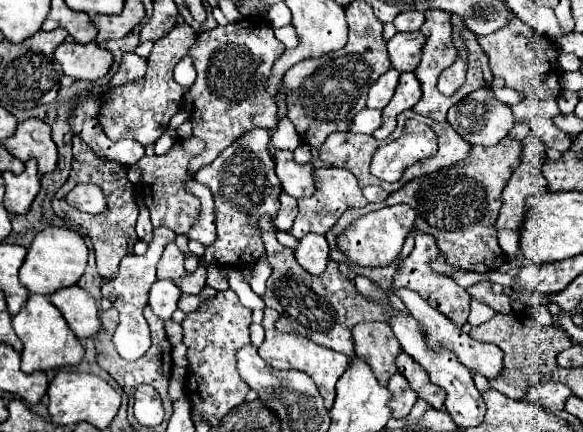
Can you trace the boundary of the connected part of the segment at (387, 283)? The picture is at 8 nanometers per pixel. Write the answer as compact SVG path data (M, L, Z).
M395 261L391 267L377 267L377 269L359 269L355 265L351 265L351 269L357 273L357 275L365 275L369 277L371 281L375 281L379 287L383 289L391 289L391 281L393 281L393 275L399 267L399 261Z

